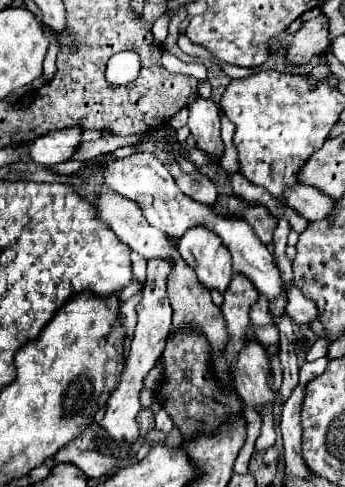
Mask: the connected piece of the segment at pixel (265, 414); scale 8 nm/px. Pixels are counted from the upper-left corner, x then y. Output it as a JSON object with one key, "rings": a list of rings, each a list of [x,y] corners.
{"rings":[[[264,407],[264,409],[260,409],[260,415],[262,415],[262,427],[260,436],[255,442],[255,452],[273,446],[276,441],[272,409]]]}

